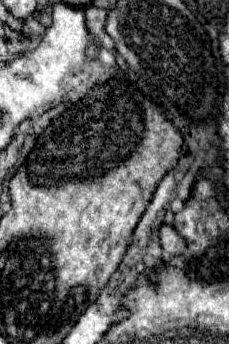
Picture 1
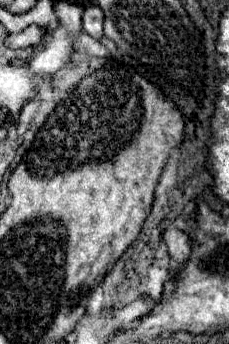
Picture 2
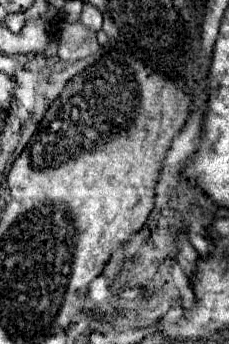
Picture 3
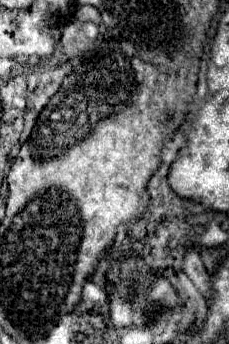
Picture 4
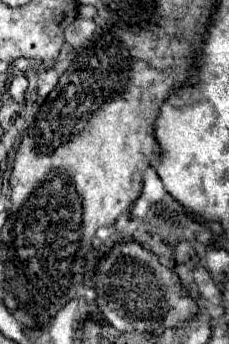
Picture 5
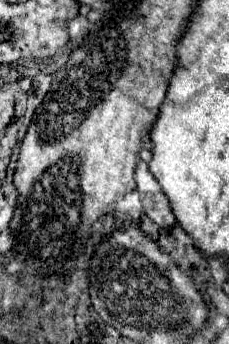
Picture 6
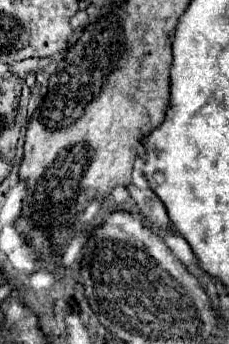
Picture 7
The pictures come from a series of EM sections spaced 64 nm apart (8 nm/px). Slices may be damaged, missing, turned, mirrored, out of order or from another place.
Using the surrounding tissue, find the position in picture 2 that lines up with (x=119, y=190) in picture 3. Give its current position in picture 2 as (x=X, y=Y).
(x=119, y=190)

